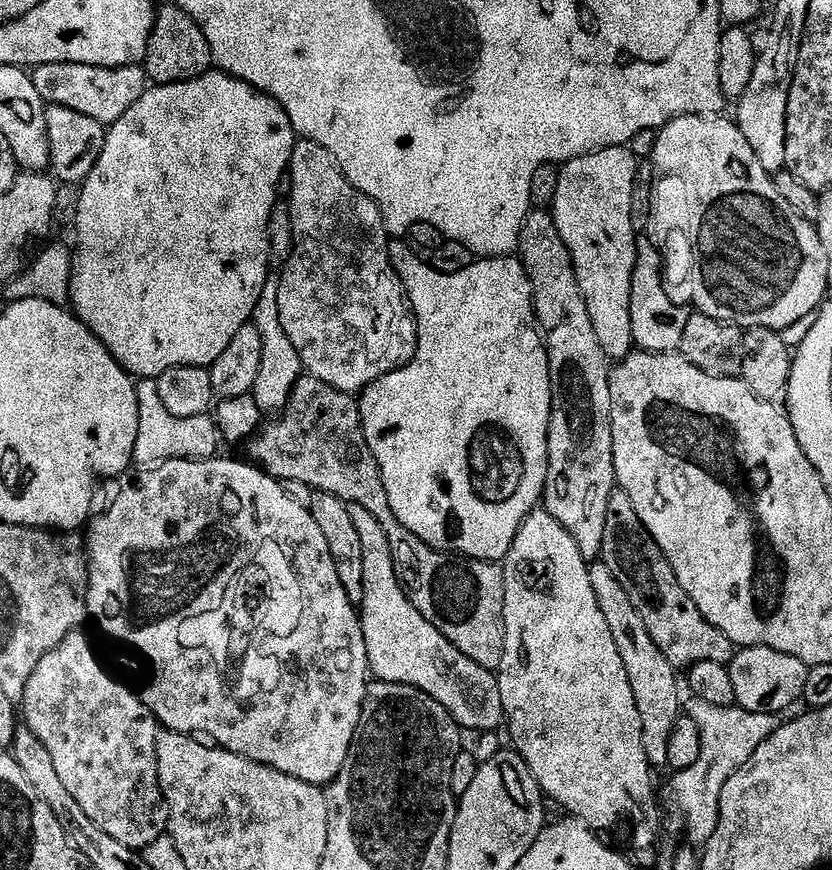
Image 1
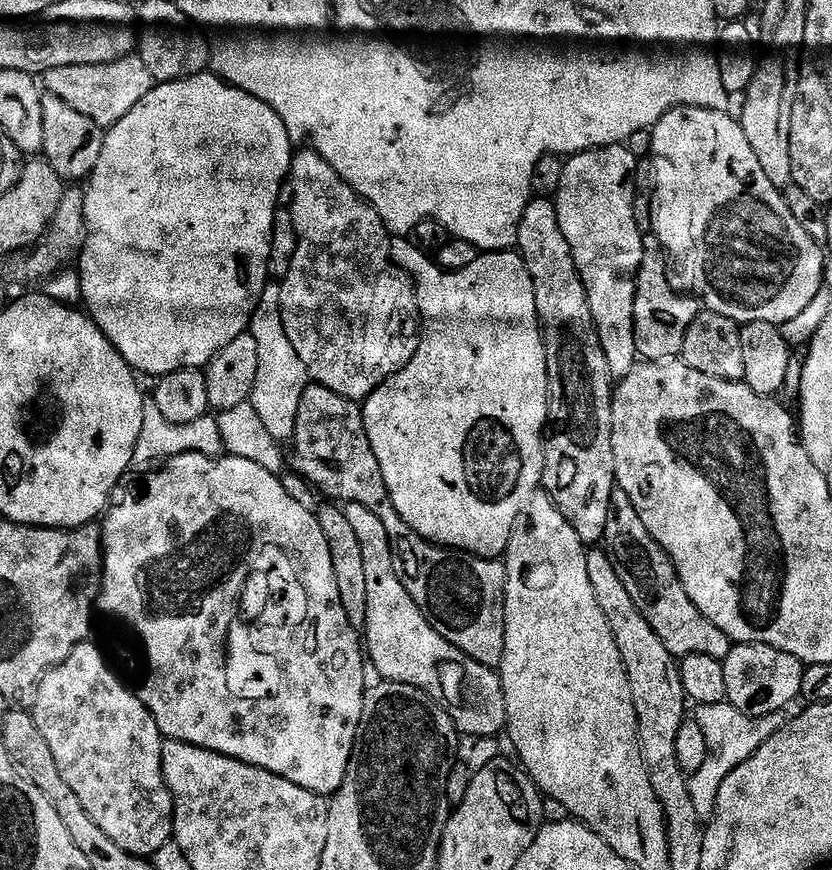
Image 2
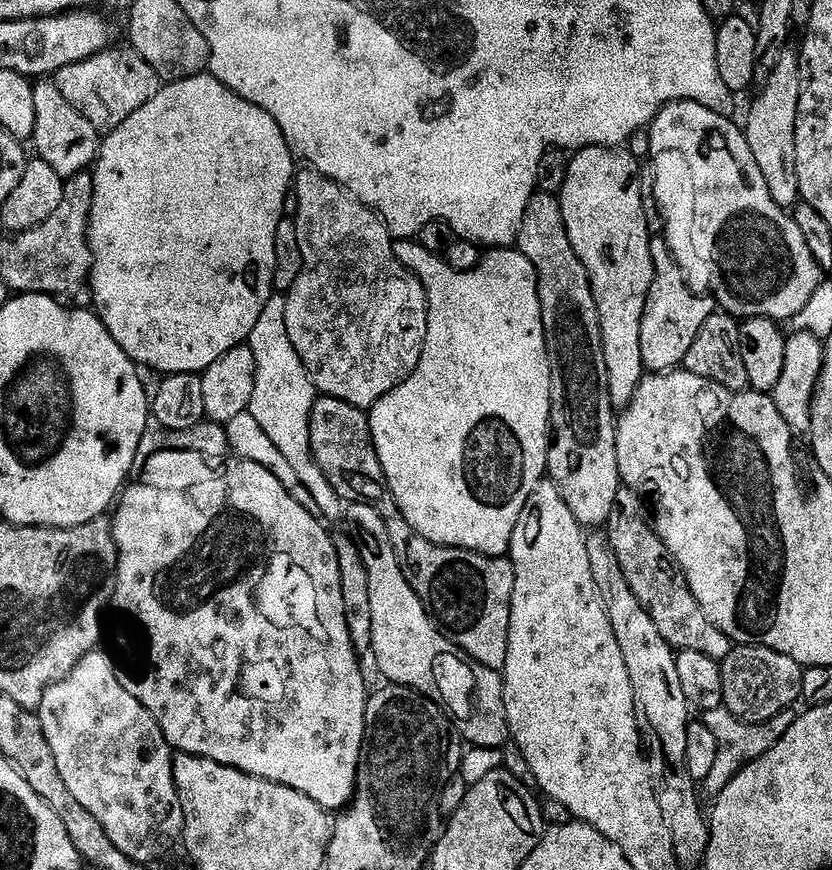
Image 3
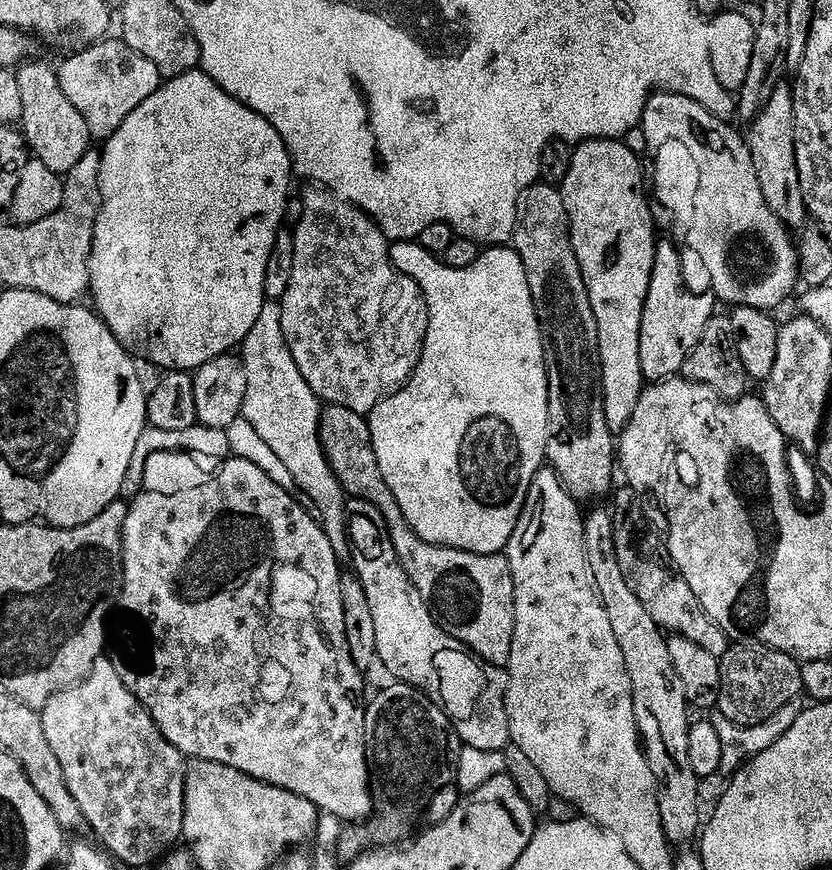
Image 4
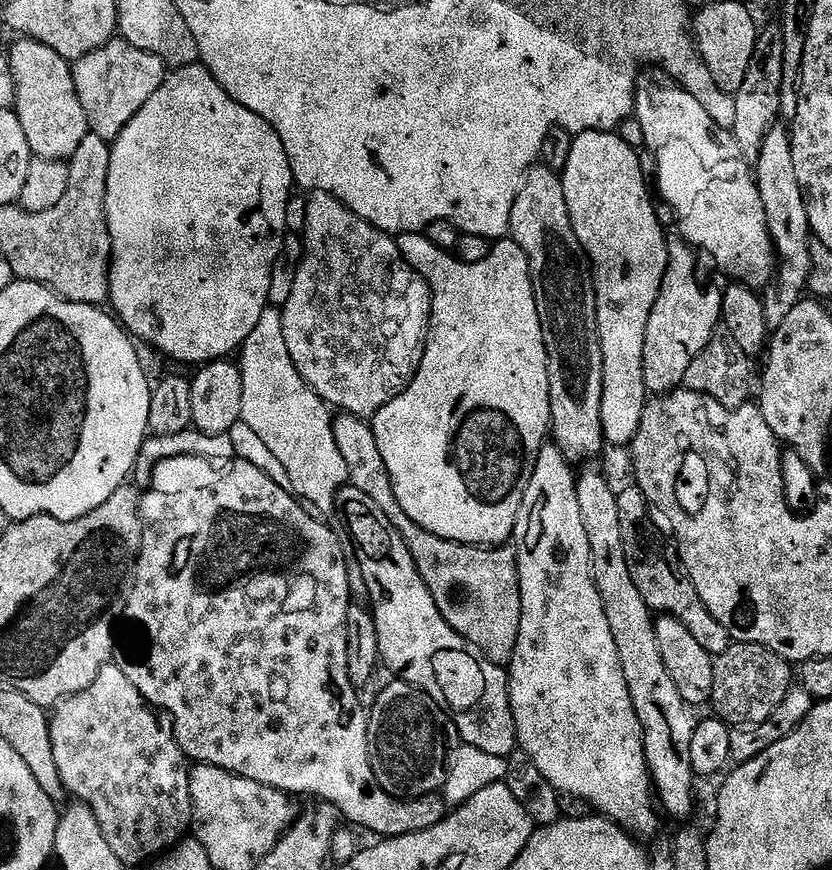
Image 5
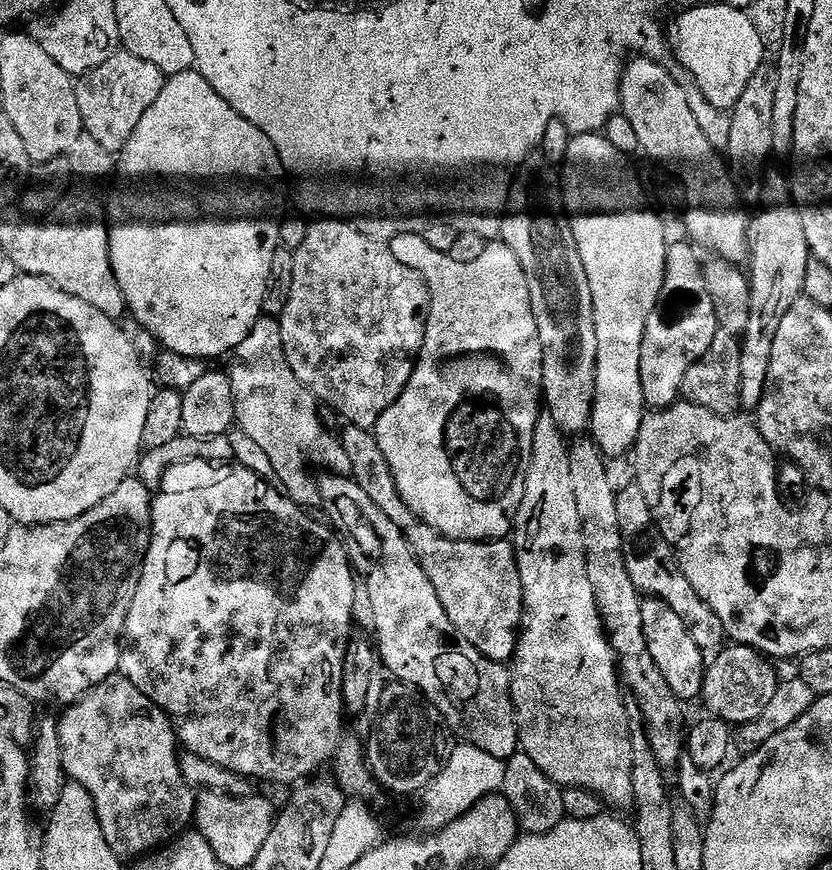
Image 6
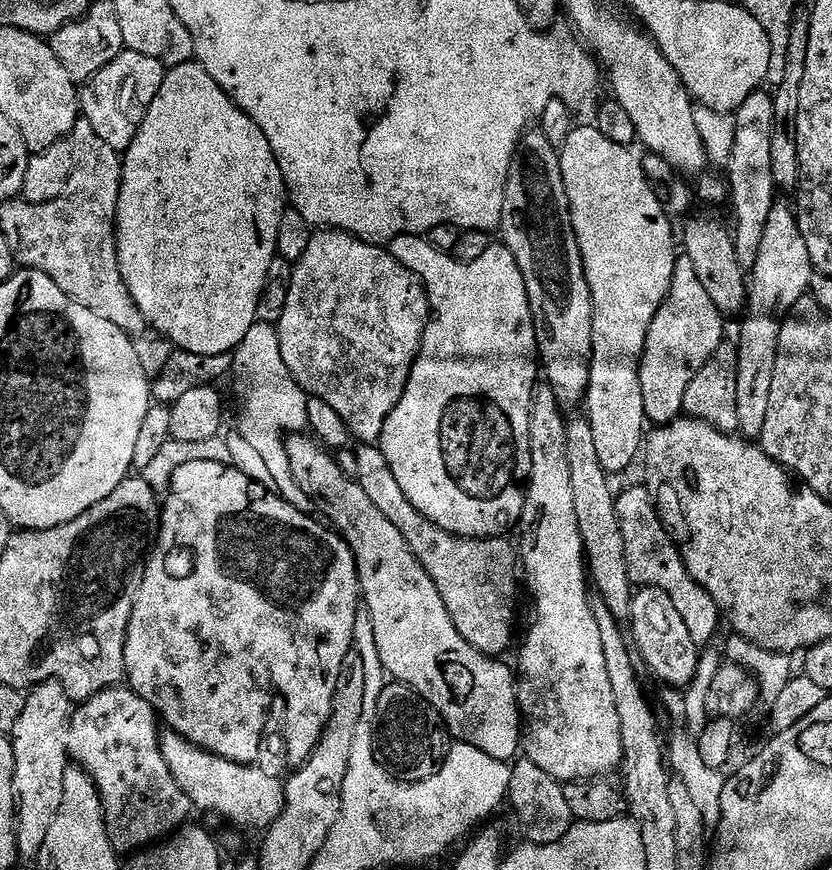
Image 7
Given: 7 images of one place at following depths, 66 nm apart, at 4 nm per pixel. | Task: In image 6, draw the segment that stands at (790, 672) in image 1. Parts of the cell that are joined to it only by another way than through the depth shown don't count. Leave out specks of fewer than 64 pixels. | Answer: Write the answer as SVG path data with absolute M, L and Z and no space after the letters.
M737 644L721 649L712 659L705 667L700 699L707 713L736 728L754 722L777 693L780 677L773 663L755 648Z

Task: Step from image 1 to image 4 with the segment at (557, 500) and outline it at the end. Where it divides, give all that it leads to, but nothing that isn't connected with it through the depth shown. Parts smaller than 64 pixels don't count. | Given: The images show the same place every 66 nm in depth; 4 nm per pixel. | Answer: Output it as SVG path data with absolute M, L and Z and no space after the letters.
M537 182L524 191L516 219L514 247L524 260L530 290L534 294L536 313L540 315L540 329L544 335L544 353L548 363L547 463L564 483L564 489L578 502L596 500L604 495L607 497L613 491L614 434L606 422L604 409L598 326L594 322L590 294L572 245L572 237L568 235L568 215L564 209L564 194L559 187Z

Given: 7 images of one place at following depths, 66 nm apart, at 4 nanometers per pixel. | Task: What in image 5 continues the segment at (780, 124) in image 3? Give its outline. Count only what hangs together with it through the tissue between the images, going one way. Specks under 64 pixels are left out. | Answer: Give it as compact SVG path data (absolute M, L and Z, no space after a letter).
M775 126L766 134L765 141L761 144L760 157L754 163L754 175L758 186L758 194L762 198L762 206L764 207L766 222L770 230L772 247L776 250L776 262L778 265L771 284L763 289L762 292L764 317L769 329L774 330L782 322L782 318L786 318L786 314L790 314L790 310L794 310L794 306L800 303L805 295L808 286L808 275L812 269L812 255L810 254L812 240L810 239L810 229L808 227L808 215L806 214L802 188L798 186L798 178L794 174L794 154L792 153L792 141L787 127Z

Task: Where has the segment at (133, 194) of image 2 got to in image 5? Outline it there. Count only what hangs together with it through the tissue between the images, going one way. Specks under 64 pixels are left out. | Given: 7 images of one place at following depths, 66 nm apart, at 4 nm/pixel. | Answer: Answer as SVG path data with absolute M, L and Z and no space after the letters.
M197 62L188 64L184 68L175 69L175 71L165 79L164 84L158 86L158 90L154 90L154 94L147 100L146 106L142 106L142 110L138 110L138 114L134 114L134 118L130 118L130 122L126 122L122 134L118 134L118 138L111 141L110 145L109 174L106 178L105 190L105 218L108 220L109 236L112 239L111 263L108 266L111 311L114 313L116 319L120 321L121 325L123 325L137 341L145 340L150 347L157 348L158 351L165 352L166 355L173 356L174 359L181 360L184 364L203 366L211 364L214 360L231 357L233 355L231 352L234 351L235 353L244 343L244 340L250 332L254 330L254 326L258 325L260 312L270 307L268 303L270 278L272 277L272 271L276 265L276 259L280 256L280 249L284 247L286 233L289 231L286 208L288 200L294 195L294 181L292 178L292 171L290 170L290 162L286 158L286 148L282 146L282 138L278 138L278 134L270 126L270 122L266 122L261 116L254 114L254 110L246 110L246 106L234 102L234 98L230 98L230 94L226 94L226 90L222 90L220 83L209 74L203 63Z

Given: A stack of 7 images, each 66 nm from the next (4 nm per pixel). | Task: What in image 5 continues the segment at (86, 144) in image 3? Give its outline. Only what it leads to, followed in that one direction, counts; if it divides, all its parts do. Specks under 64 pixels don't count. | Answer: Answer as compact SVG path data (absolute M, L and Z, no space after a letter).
M20 38L15 42L17 44L13 46L12 52L7 53L7 58L16 95L14 111L22 122L26 142L30 142L33 157L68 162L90 133L86 110L82 110L82 102L78 102L72 64L50 50L50 46L42 46L37 40Z

